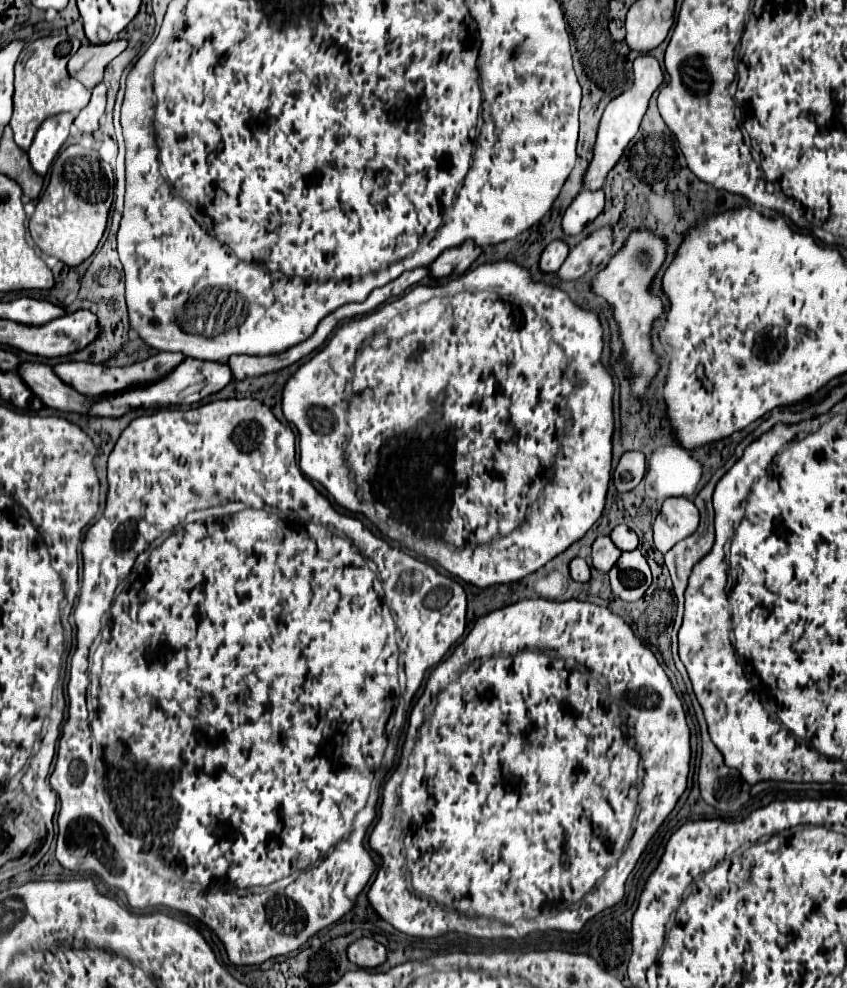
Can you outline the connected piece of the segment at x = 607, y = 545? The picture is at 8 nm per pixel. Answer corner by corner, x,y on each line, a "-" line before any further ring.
608,535
598,537
598,539
594,541
594,545
592,545
592,565
594,565
598,571
608,573
608,571
614,567
614,563
618,561
620,553
622,553
622,551
612,543
612,539
610,539

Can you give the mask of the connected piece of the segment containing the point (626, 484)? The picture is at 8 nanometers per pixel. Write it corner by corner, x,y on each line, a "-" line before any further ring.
628,451
620,457
618,467
612,475
614,479
614,487
618,493
626,493
632,491
644,477
646,471
646,463
644,463
644,455
638,451

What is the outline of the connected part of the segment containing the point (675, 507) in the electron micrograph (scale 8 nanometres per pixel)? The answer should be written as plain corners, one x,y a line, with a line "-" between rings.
666,499
654,521
654,545
660,553
672,549
678,541
692,535
698,527
700,513
688,499

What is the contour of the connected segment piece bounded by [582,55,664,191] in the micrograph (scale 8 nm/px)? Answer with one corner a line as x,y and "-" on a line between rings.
640,55
636,61
634,61
634,85
632,89
626,89
618,99
612,99
602,115
602,121
600,121
600,127
598,127
598,137
596,137
596,143
594,143
594,155
592,155
592,161
582,177
582,189
586,191
598,191
604,187
606,183
606,177
608,173
614,169
614,165
620,161
626,145
632,141
632,137
636,135
638,131
638,125
646,113
646,107
648,107
648,99
652,97
652,93
656,91
656,87
662,83
664,75
662,75
662,69
658,65
658,61
650,55

